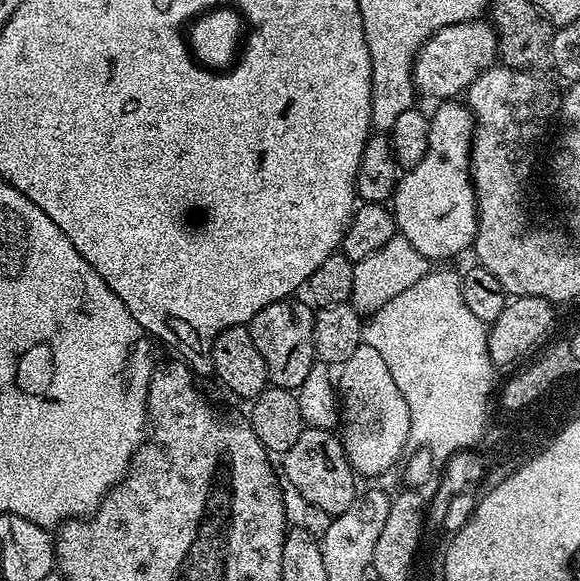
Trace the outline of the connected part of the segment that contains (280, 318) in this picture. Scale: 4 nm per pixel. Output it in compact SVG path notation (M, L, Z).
M288 299L269 303L261 311L253 315L249 323L253 343L265 359L267 380L276 389L297 391L301 383L305 383L305 375L317 364L315 348L313 347L313 319L315 314L312 306L302 300Z

